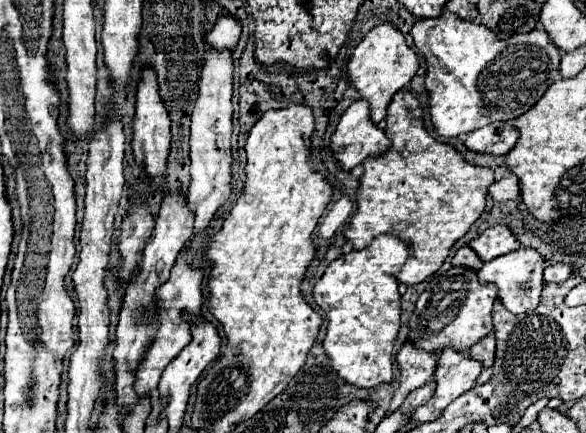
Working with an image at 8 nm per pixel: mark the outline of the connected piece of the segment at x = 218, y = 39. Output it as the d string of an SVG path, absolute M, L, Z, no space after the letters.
M221 16L215 22L213 30L207 34L207 42L213 48L217 48L217 50L223 50L223 48L233 50L237 40L239 40L239 36L241 36L241 24L239 24L239 20L233 18L233 16Z

